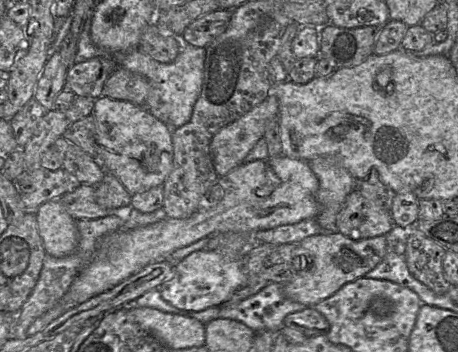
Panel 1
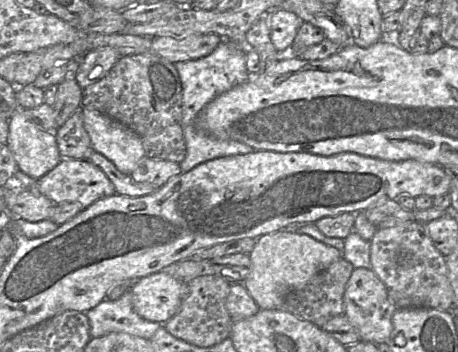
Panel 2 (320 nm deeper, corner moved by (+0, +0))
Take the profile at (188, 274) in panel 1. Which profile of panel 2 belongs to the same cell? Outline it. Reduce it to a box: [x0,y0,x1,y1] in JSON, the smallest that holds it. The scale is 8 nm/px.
[132,272,187,324]

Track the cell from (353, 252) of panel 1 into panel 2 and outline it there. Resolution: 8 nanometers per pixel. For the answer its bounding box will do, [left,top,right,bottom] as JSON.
[243,232,342,310]

